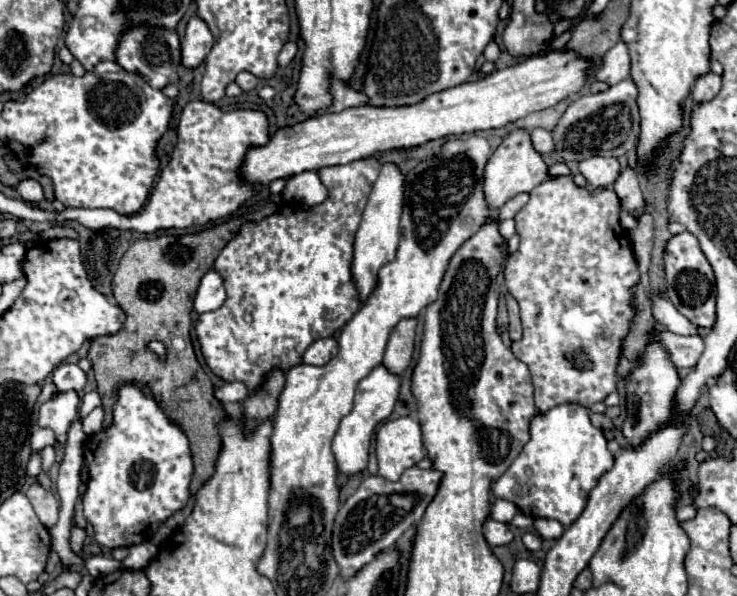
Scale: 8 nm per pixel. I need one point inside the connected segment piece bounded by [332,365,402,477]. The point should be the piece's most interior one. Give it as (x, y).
(377, 393)

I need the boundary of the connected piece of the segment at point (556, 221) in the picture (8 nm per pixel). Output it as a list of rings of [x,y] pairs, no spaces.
[[[572,177],[548,179],[548,181],[544,181],[542,185],[538,185],[530,191],[530,201],[516,215],[516,231],[520,233],[520,247],[518,247],[516,253],[512,253],[508,257],[506,267],[504,267],[504,275],[506,275],[506,293],[512,295],[520,305],[524,335],[522,335],[520,341],[512,343],[512,353],[520,361],[524,361],[530,369],[536,407],[540,411],[548,411],[548,409],[562,405],[562,403],[582,403],[582,405],[590,407],[598,401],[604,401],[612,391],[616,391],[616,367],[618,367],[618,359],[620,359],[620,353],[622,353],[622,339],[628,337],[630,325],[632,325],[634,315],[636,315],[636,309],[632,307],[632,289],[640,283],[640,271],[638,271],[638,263],[636,263],[634,253],[632,253],[632,243],[626,237],[626,233],[624,233],[624,229],[618,221],[618,195],[610,189],[590,193],[588,189],[576,187]]]

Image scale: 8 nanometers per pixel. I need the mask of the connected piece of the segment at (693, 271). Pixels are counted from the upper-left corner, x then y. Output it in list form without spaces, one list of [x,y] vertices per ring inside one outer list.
[[[678,233],[666,243],[664,251],[664,271],[666,271],[666,295],[674,307],[696,327],[710,329],[716,321],[716,291],[714,291],[714,273],[704,257],[698,239],[692,233]]]

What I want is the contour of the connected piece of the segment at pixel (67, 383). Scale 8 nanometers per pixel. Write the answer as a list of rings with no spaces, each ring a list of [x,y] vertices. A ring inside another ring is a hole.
[[[60,363],[52,371],[52,383],[58,387],[58,391],[70,391],[70,389],[82,389],[86,385],[86,373],[72,363]]]

